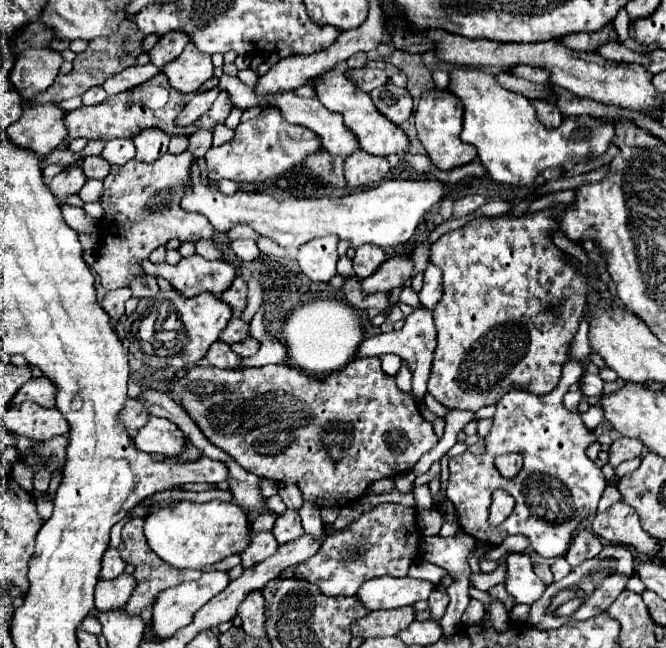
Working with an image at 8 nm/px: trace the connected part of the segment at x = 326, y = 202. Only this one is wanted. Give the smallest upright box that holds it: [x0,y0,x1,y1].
[181,162,443,250]

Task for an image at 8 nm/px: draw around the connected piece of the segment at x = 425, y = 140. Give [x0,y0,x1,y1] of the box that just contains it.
[415,88,477,170]

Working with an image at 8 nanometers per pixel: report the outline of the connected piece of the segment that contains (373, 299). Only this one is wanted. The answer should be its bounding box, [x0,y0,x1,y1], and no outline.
[343,276,389,314]

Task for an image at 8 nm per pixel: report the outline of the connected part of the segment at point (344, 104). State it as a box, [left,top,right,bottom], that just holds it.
[313,62,409,156]

